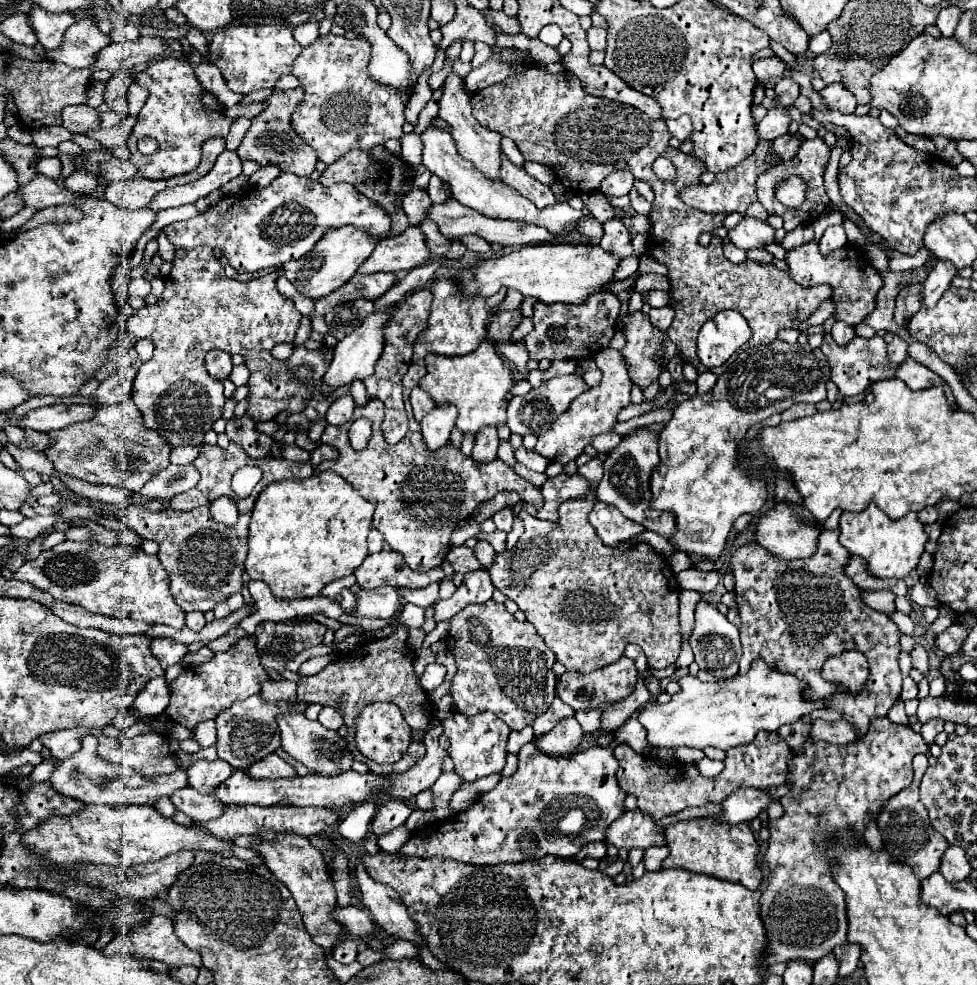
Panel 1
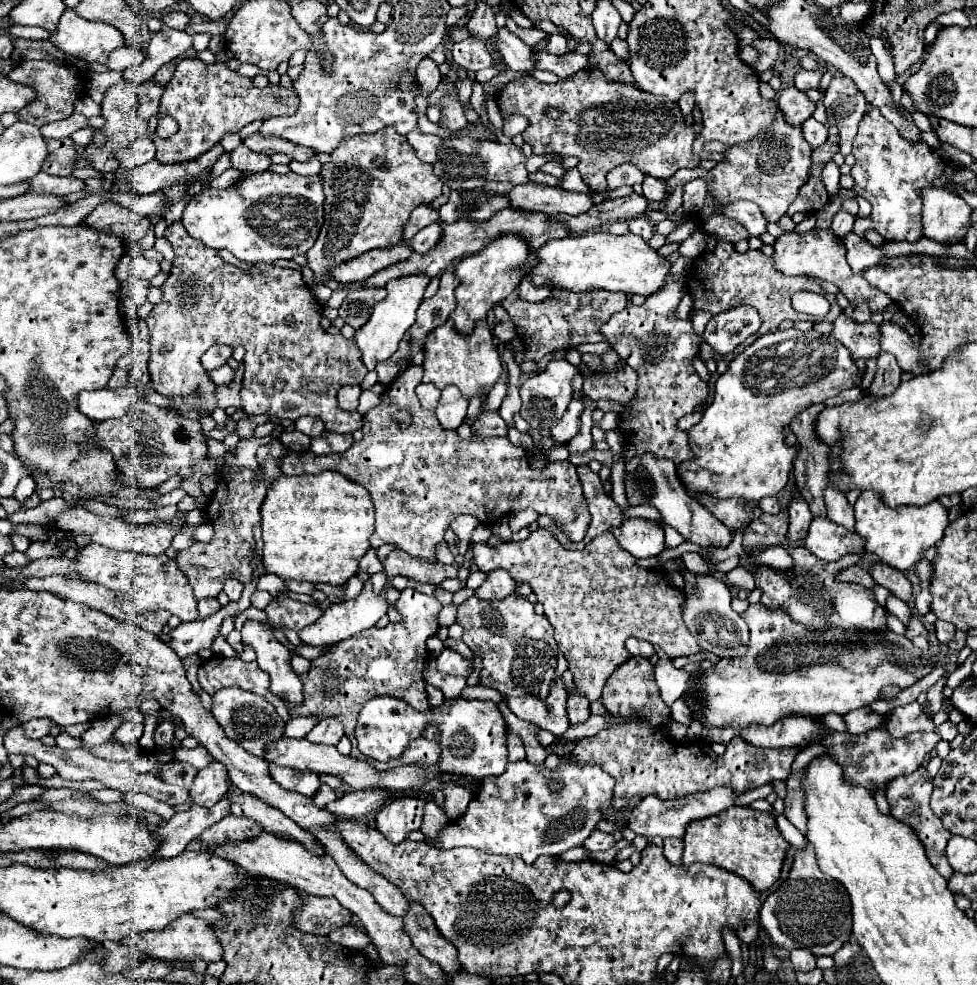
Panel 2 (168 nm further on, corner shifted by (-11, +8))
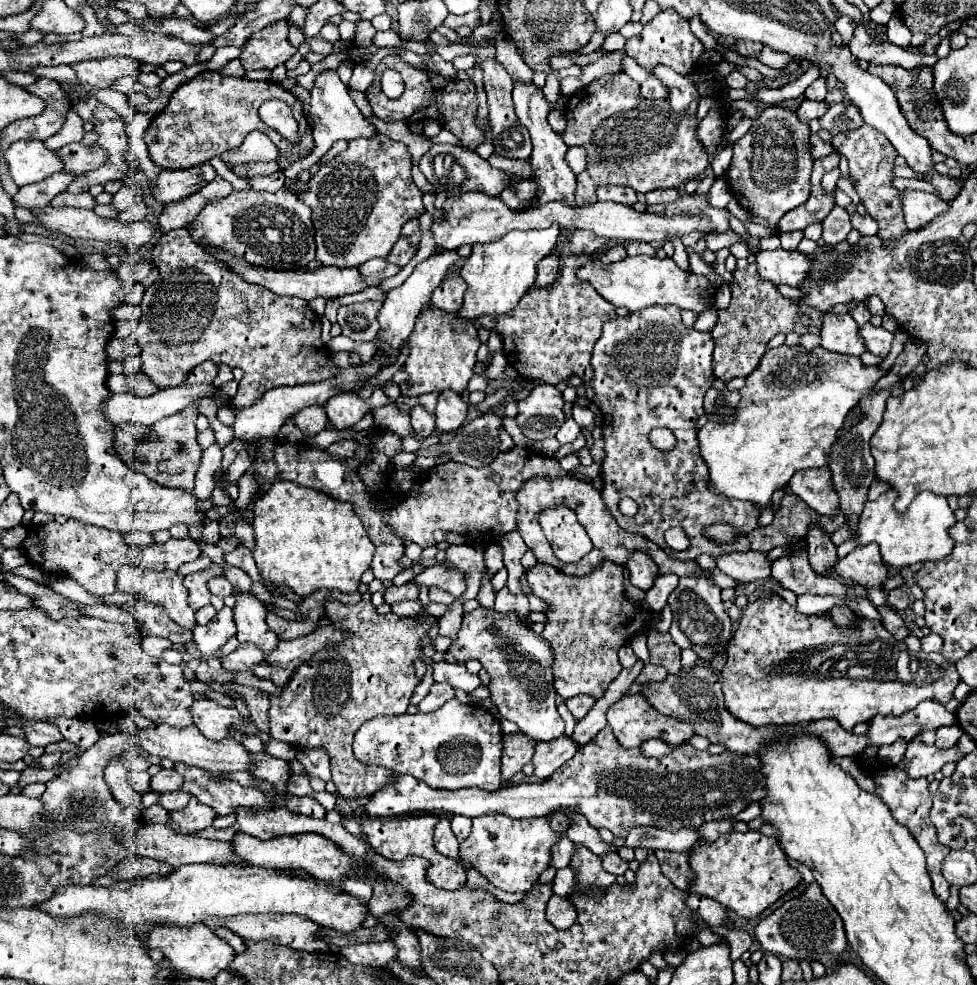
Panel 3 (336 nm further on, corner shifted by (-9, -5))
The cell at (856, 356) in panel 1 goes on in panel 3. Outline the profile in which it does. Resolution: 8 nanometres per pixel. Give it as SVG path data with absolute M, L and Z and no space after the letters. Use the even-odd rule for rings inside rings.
M827 312L823 318L823 328L821 328L821 346L839 352L839 354L851 354L851 356L861 356L865 350L865 340L859 338L859 326L851 318L851 314L833 314Z

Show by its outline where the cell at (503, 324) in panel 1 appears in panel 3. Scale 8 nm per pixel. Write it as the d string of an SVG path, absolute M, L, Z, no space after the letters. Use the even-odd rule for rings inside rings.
M551 254L549 258L545 258L545 260L541 260L539 262L539 270L537 270L537 284L535 286L543 286L543 288L547 288L547 284L553 284L553 280L555 280L555 276L557 276L557 266L559 266L559 262L557 262L557 258Z

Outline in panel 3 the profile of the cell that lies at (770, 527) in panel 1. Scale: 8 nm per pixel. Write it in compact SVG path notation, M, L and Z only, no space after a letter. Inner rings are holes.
M867 544L867 546L855 548L847 556L837 558L837 562L833 564L833 572L843 580L853 580L853 582L865 586L873 606L877 606L877 608L887 606L881 584L887 580L889 572L879 556L877 544Z

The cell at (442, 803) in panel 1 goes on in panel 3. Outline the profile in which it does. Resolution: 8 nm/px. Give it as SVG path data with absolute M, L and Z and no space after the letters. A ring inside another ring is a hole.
M451 816L451 830L459 842L463 842L471 834L471 818L467 816Z

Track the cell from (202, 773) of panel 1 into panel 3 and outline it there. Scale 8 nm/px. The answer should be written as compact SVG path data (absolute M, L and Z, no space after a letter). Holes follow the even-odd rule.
M191 798L189 804L181 810L181 812L171 812L169 814L173 824L171 828L175 832L181 832L181 834L193 834L195 830L203 830L203 828L209 828L215 820L215 812L213 808L201 804L197 798Z

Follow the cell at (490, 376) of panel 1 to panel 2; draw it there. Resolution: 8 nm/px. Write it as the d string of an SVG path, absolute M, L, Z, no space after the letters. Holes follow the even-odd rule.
M447 319L443 325L439 325L427 335L423 353L425 353L423 359L425 373L421 383L435 383L435 387L437 383L453 383L463 391L465 399L471 399L483 387L491 389L503 373L499 351L493 345L493 333L487 321L477 321L475 329L469 335L461 335L459 331L455 331L453 321Z

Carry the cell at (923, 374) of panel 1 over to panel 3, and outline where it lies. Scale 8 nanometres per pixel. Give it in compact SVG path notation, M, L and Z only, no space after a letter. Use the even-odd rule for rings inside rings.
M865 324L859 328L859 334L861 338L865 340L865 346L871 354L875 356L883 356L887 358L889 356L889 350L891 350L891 342L893 342L893 334L887 332L885 328L875 328L873 324Z

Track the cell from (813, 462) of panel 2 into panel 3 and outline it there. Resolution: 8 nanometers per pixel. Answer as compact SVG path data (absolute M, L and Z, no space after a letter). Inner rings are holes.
M811 524L807 536L809 562L817 574L825 574L837 560L837 546L831 542L831 534L825 532L819 524Z

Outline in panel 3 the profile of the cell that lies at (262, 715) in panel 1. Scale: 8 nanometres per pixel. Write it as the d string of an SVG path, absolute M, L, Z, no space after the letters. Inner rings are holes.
M209 698L193 702L191 714L193 714L193 720L195 720L199 732L205 734L205 738L209 738L213 742L219 742L225 738L233 738L233 740L241 742L243 736L259 734L253 720L251 718L243 720L235 706L225 708Z

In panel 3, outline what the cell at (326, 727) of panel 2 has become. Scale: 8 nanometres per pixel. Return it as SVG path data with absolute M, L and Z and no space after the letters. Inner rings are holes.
M303 748L297 750L295 760L299 760L309 776L317 776L325 782L331 780L331 770L329 770L329 754L323 748Z

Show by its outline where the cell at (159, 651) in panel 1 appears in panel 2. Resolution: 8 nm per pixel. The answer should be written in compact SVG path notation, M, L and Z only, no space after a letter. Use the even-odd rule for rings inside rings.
M254 552L250 563L253 569L253 580L245 585L243 595L241 595L239 601L229 601L225 607L221 607L211 617L205 617L205 619L199 619L199 621L191 621L191 623L181 623L177 629L171 631L171 647L177 651L177 655L181 659L185 659L191 653L199 653L201 649L209 649L211 643L215 641L215 637L219 635L221 623L227 617L237 617L239 613L243 613L245 609L251 607L251 595L256 590L260 576L258 564L258 556Z

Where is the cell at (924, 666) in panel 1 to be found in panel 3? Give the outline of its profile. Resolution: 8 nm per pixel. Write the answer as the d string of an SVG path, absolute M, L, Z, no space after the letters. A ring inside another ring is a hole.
M885 606L885 608L879 608L879 614L881 614L881 622L883 622L883 626L899 640L899 642L903 642L911 632L909 632L909 628L907 628L907 624L901 620L901 616L895 612L895 610L891 610L889 606Z

